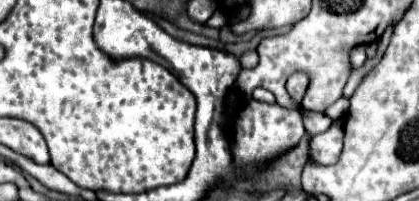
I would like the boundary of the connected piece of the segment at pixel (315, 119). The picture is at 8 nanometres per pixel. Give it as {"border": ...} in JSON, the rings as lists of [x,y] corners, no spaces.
{"border":[[[303,111],[303,123],[305,123],[307,133],[313,137],[313,135],[319,135],[319,133],[325,133],[325,131],[331,127],[333,121],[331,121],[325,113]]]}

